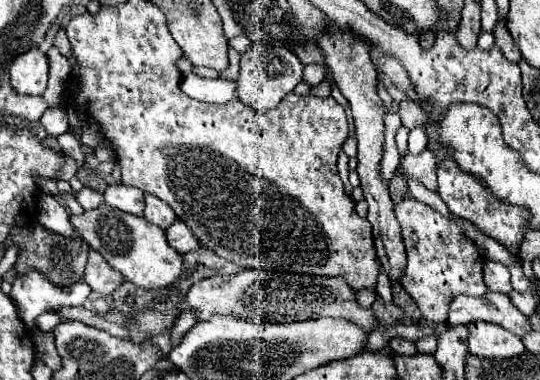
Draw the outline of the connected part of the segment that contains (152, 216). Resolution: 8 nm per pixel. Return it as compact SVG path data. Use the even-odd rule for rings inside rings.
M146 196L146 210L144 210L144 218L156 226L160 226L162 230L166 230L174 220L176 220L176 214L174 210L162 202L160 198L156 196Z

